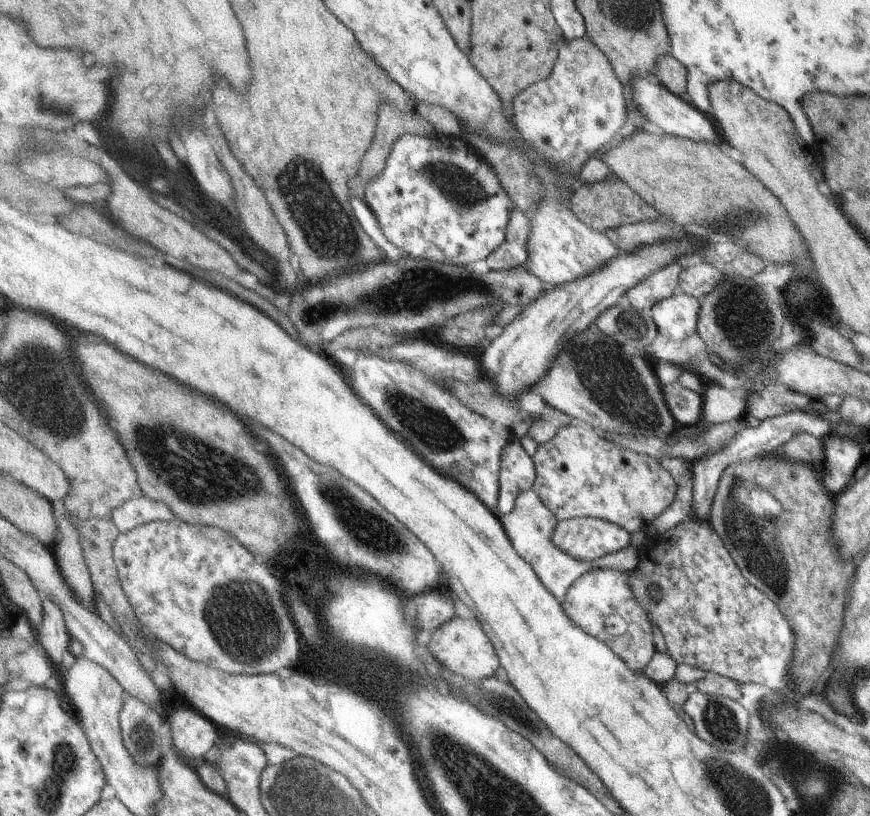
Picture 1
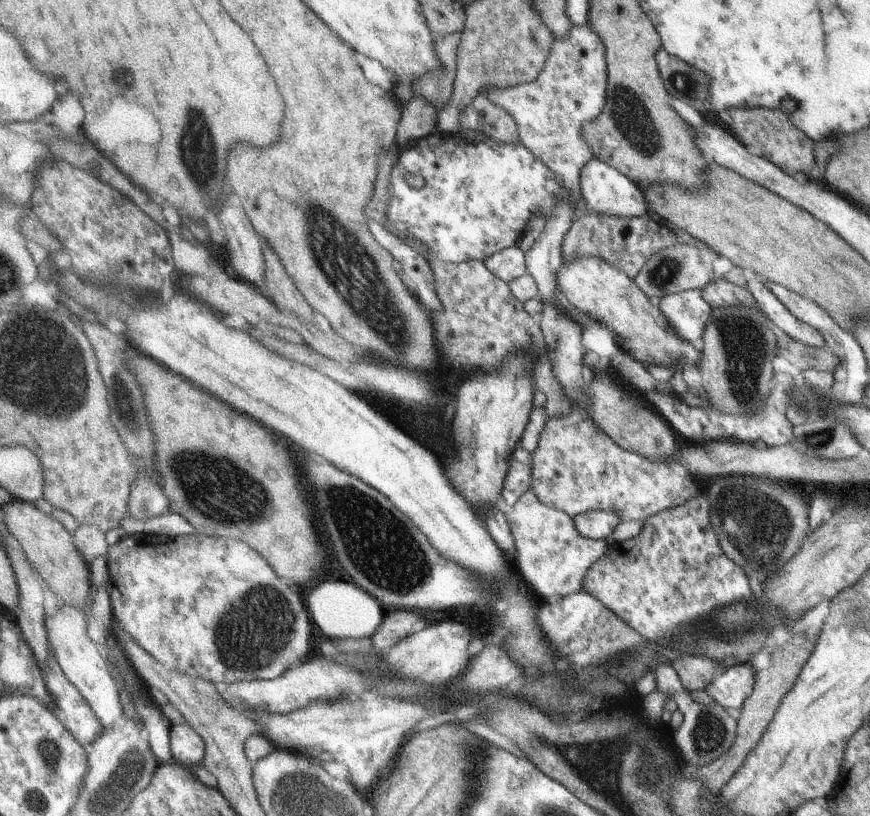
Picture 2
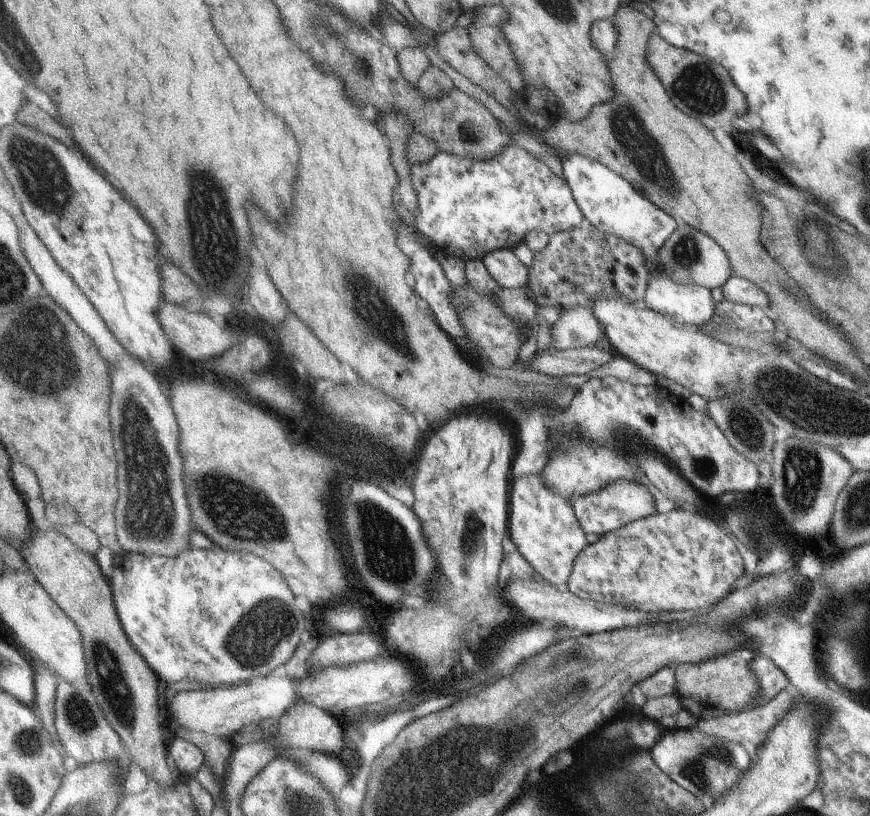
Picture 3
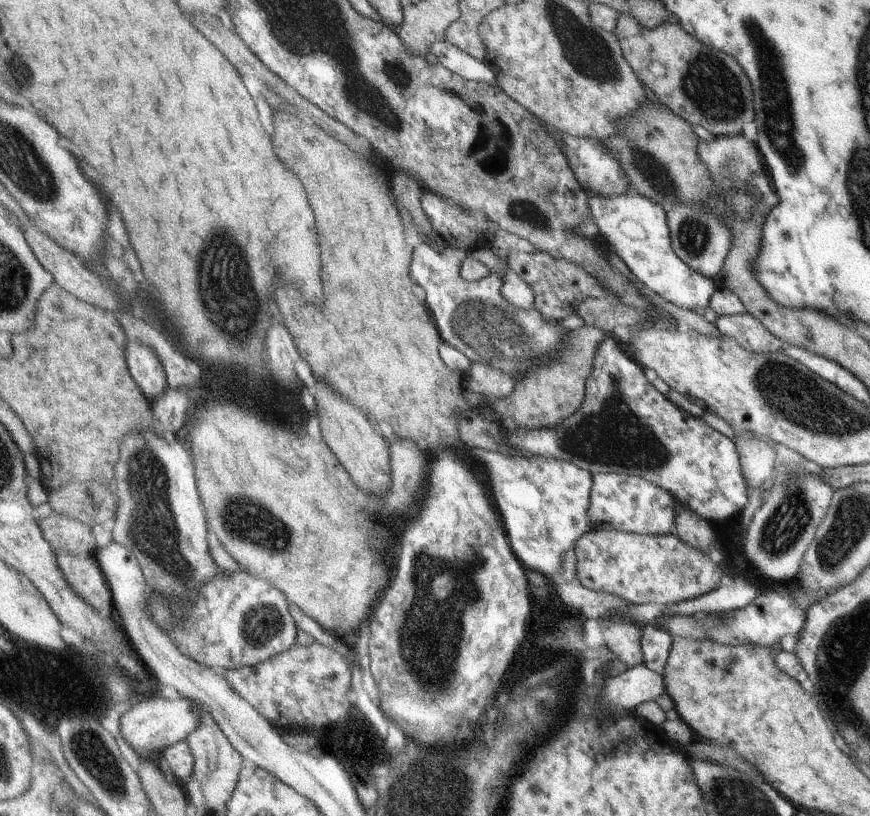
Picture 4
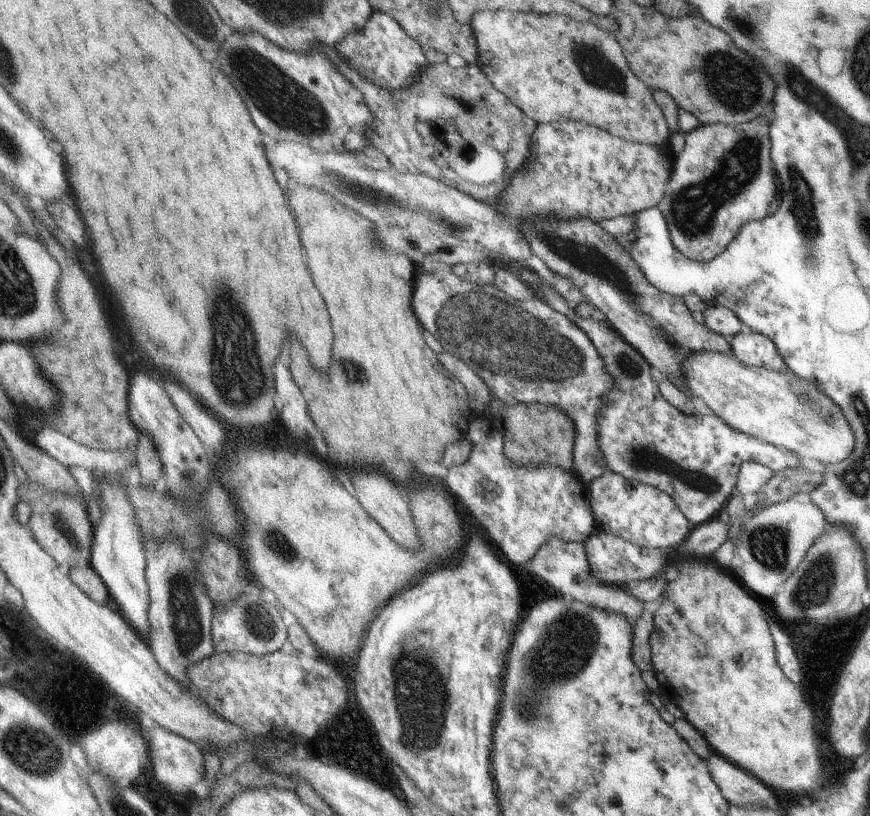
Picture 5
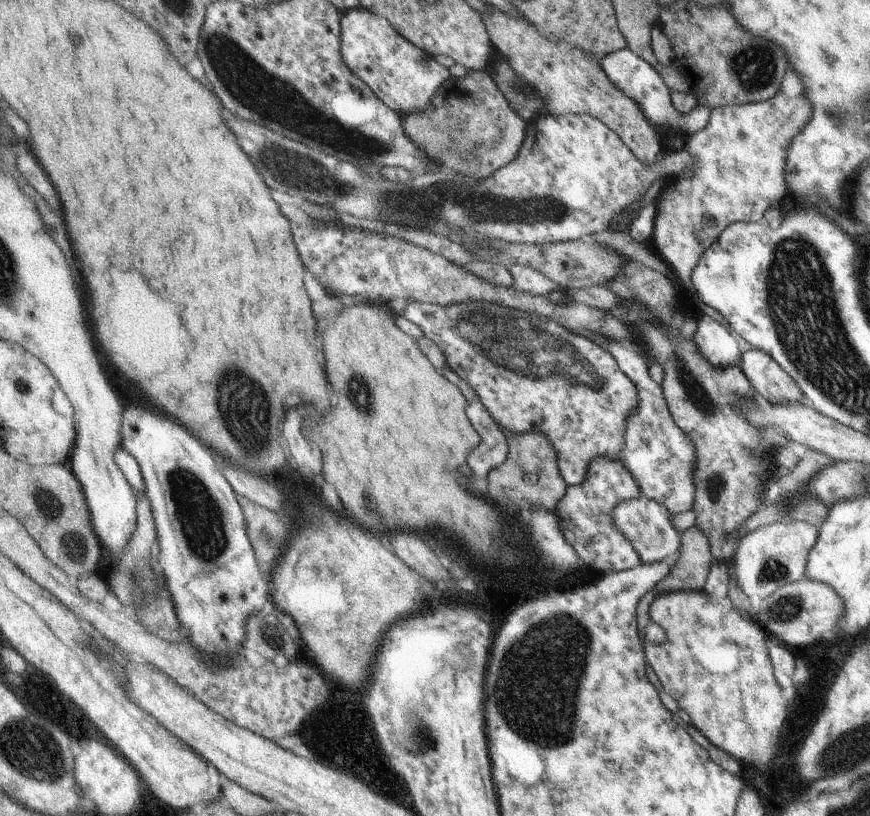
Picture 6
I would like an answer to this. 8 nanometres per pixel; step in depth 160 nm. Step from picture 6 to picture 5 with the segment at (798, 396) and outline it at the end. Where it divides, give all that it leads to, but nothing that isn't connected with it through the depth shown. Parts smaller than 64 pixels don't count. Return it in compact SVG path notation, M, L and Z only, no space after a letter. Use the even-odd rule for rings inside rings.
M742 330L728 337L732 354L749 366L785 372L785 365L771 338L751 330Z

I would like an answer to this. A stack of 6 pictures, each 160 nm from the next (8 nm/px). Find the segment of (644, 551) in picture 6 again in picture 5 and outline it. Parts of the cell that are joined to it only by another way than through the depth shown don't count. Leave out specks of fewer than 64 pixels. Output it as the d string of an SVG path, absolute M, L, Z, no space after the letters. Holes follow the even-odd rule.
M607 470L588 486L597 528L616 534L640 548L661 548L669 552L667 546L677 547L690 531L688 521L673 500L653 486L627 480Z

